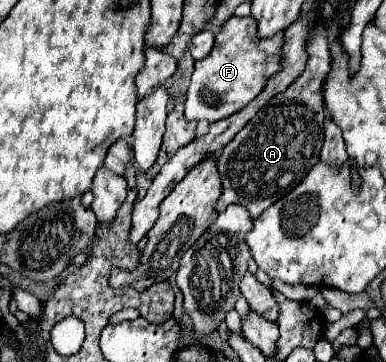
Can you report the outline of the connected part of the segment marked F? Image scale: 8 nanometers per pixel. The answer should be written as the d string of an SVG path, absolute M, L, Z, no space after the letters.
M232 16L228 22L224 22L220 32L216 34L212 52L206 58L194 62L192 82L186 94L186 118L218 122L242 110L266 88L268 80L280 70L282 44L284 32L270 36L270 40L262 40L252 16Z

